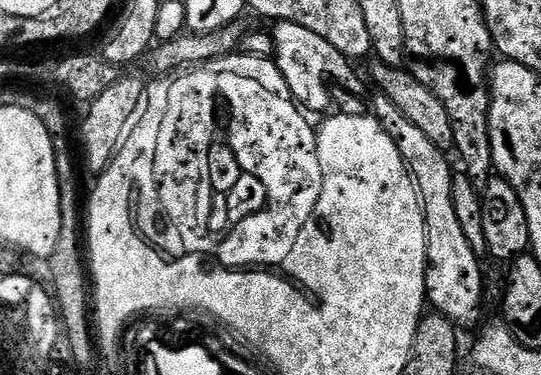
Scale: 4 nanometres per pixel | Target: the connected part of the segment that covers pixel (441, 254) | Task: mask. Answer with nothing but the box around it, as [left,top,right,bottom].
[375,97,485,328]

